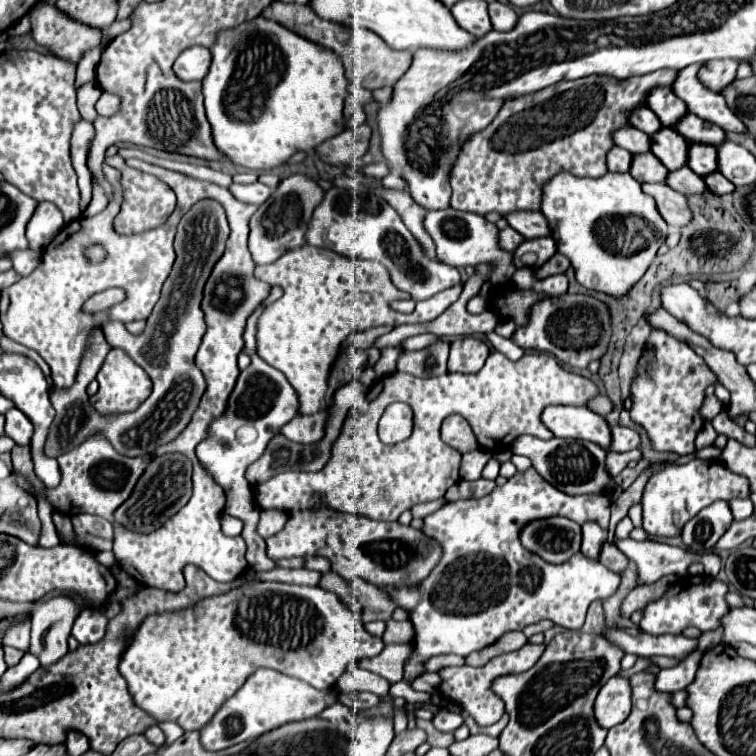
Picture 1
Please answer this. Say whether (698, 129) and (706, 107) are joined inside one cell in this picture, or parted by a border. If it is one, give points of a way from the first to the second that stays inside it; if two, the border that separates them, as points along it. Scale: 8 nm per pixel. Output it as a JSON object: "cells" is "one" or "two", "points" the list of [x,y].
{"cells":"two","points":[[689,113],[696,114],[697,117],[712,122],[712,124],[717,124],[727,133]]}

